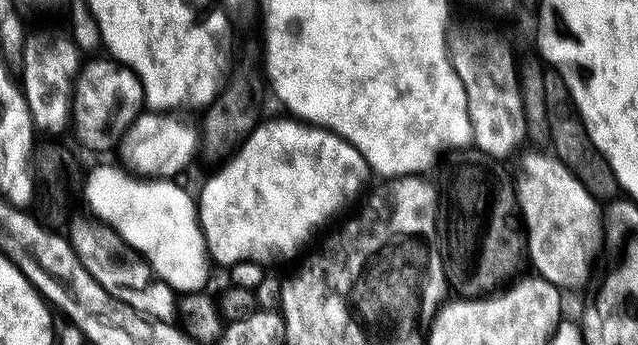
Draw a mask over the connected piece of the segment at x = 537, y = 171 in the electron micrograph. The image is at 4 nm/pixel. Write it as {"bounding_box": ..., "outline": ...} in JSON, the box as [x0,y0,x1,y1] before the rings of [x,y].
{"bounding_box":[514,152,606,287],"outline":[[[526,152],[520,159],[520,176],[514,179],[526,259],[530,267],[532,263],[535,274],[556,287],[584,287],[592,275],[592,262],[600,251],[600,242],[606,238],[602,207],[564,162],[548,155]]]}

